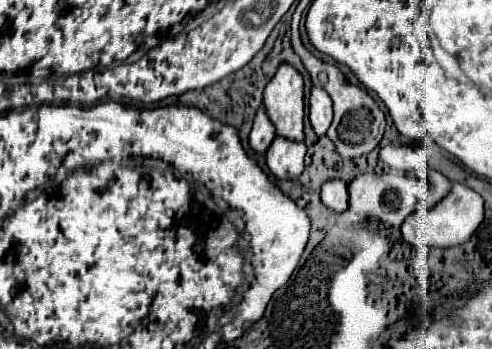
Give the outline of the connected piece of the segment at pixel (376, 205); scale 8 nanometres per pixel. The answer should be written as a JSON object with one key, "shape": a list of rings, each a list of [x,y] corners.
{"shape":[[[358,174],[348,184],[350,208],[364,216],[378,218],[390,226],[400,226],[402,220],[408,214],[412,214],[418,206],[416,184],[418,184],[418,178],[410,178],[404,174]]]}

